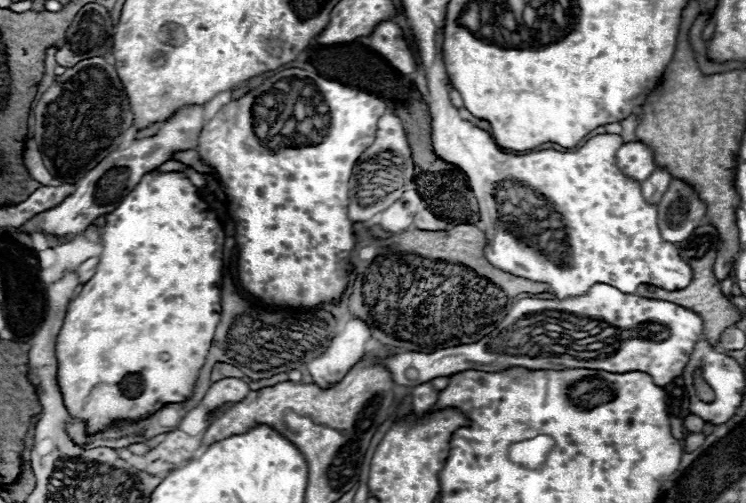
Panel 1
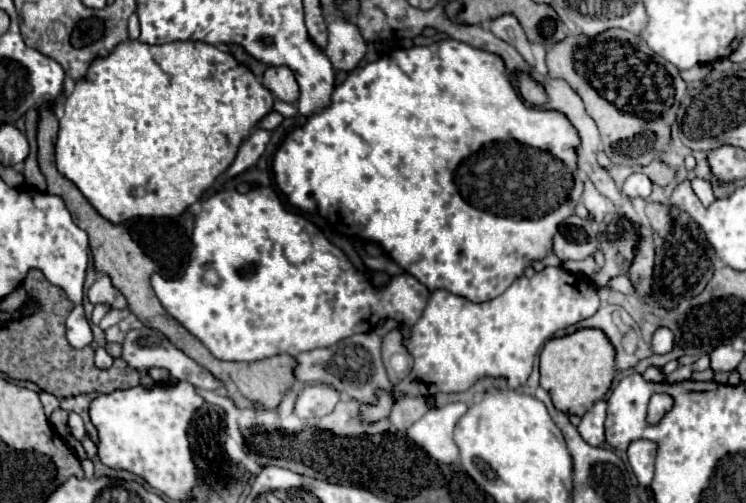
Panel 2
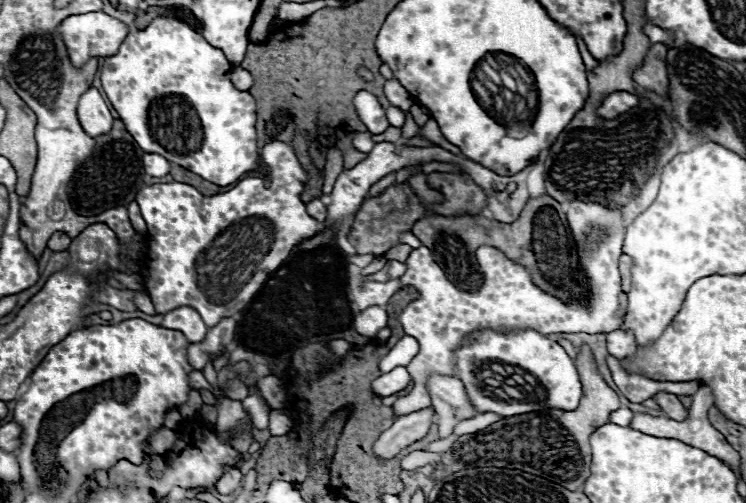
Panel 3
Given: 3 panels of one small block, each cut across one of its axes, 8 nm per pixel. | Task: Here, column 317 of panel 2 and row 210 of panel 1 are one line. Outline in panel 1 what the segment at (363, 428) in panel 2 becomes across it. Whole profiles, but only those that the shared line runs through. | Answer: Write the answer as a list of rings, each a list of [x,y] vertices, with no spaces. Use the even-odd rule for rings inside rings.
[[[422,210],[422,212],[418,212],[418,216],[414,216],[414,228],[420,228],[420,230],[448,230],[450,224],[444,222],[444,220],[438,220],[432,212]]]

